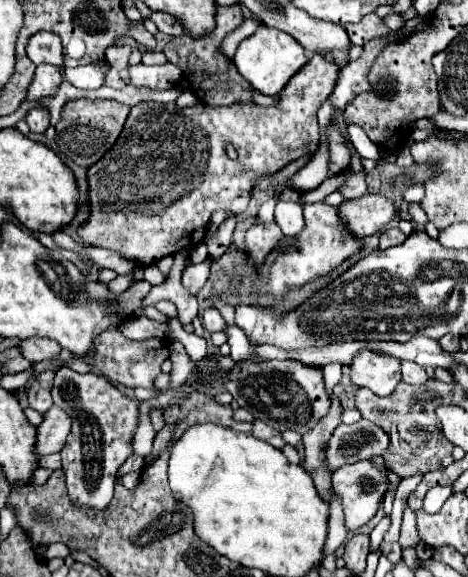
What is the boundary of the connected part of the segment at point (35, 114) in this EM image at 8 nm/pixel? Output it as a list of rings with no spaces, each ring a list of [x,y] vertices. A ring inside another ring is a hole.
[[[36,107],[26,115],[26,121],[28,121],[30,133],[44,133],[48,129],[48,125],[50,125],[50,115],[48,115],[46,109]]]

